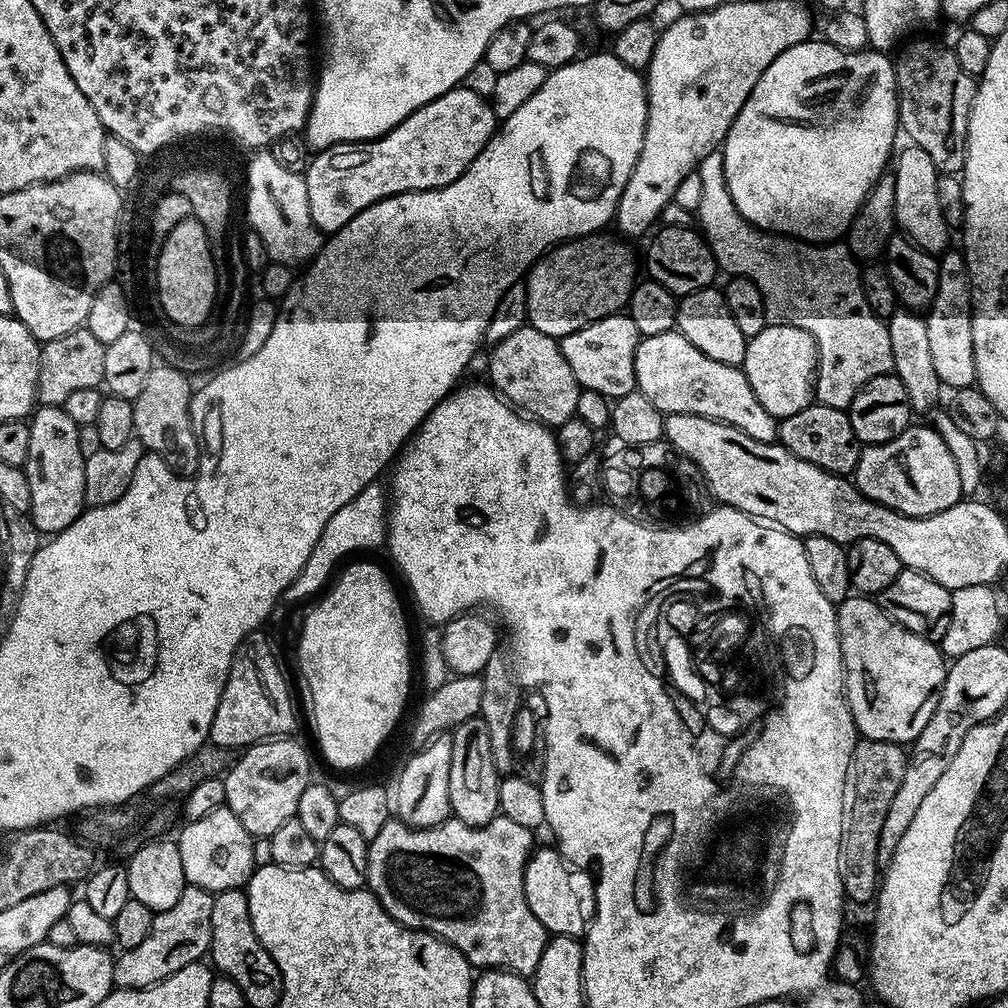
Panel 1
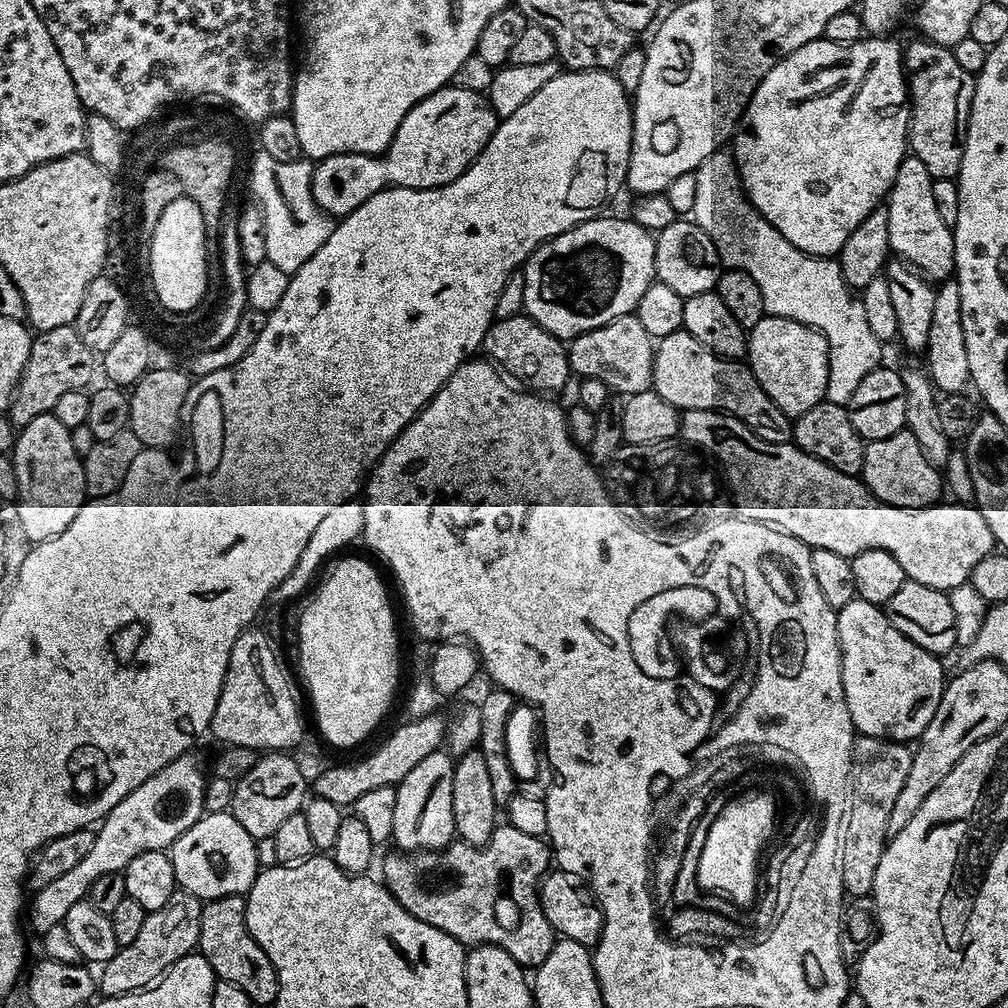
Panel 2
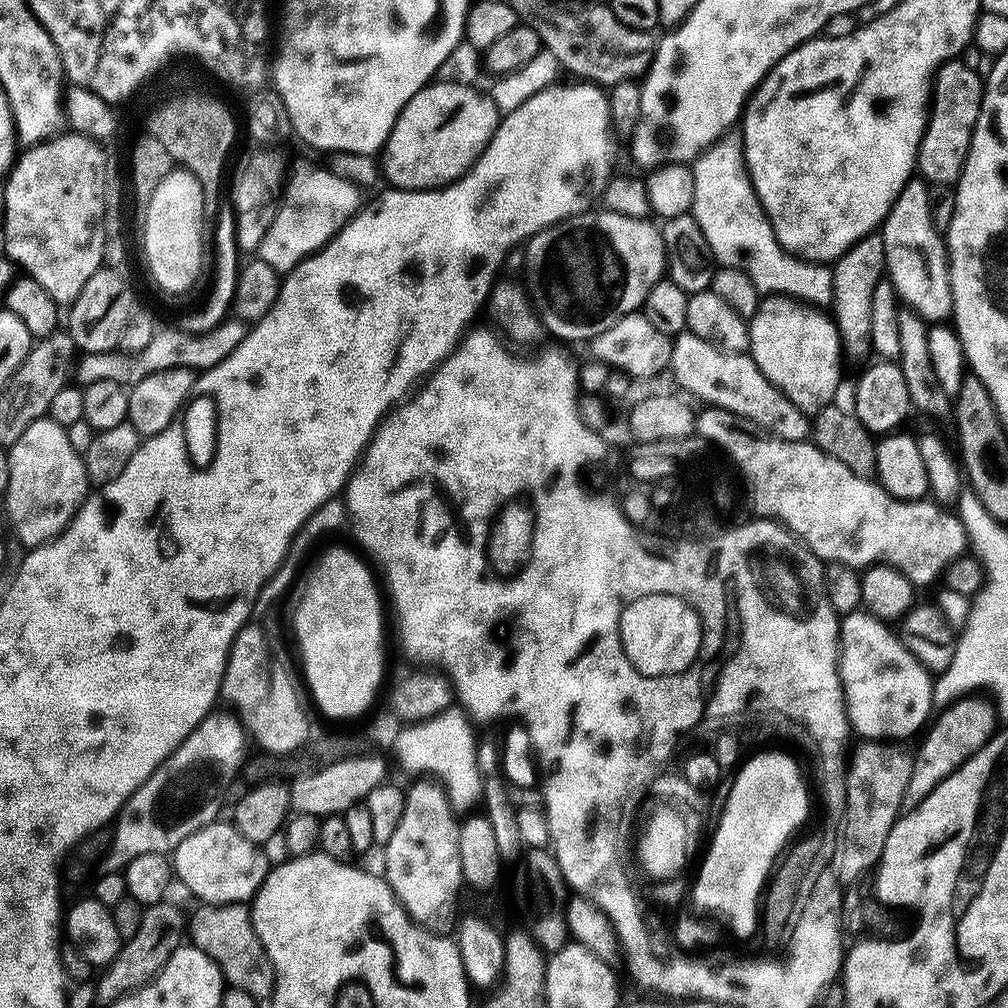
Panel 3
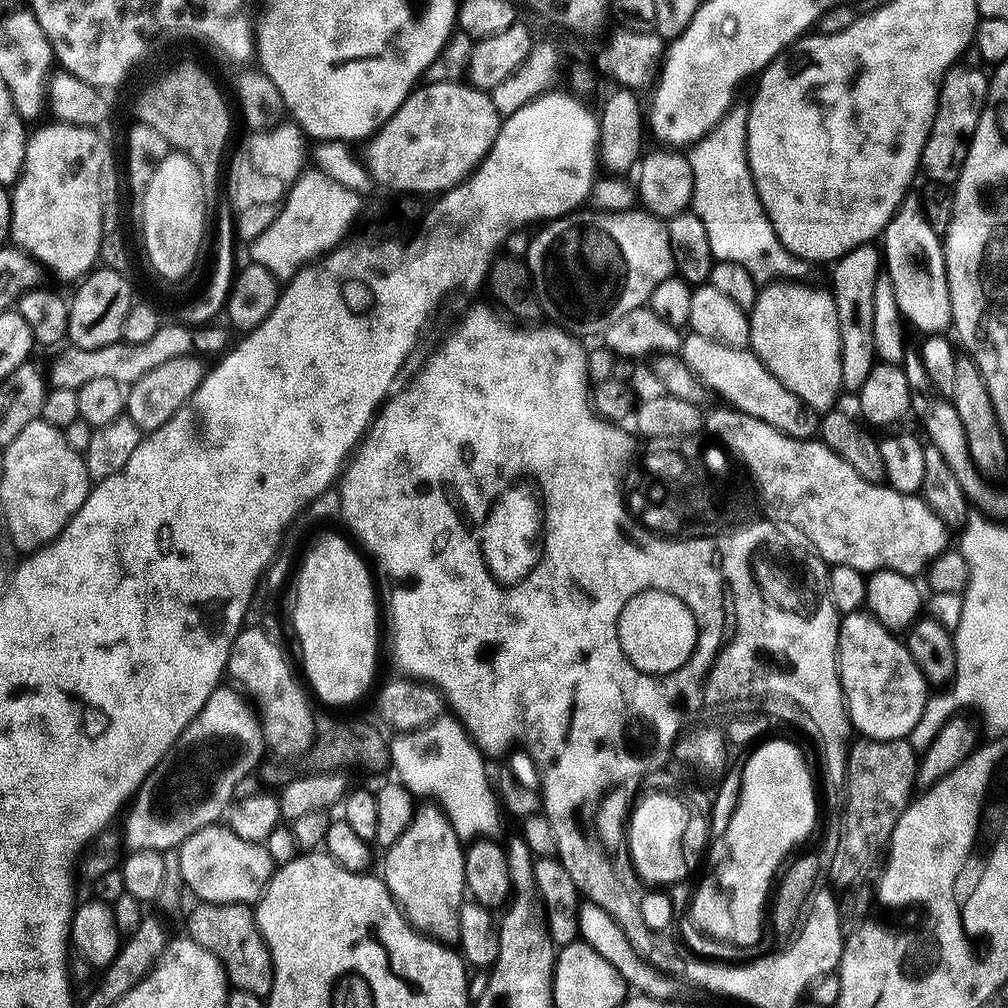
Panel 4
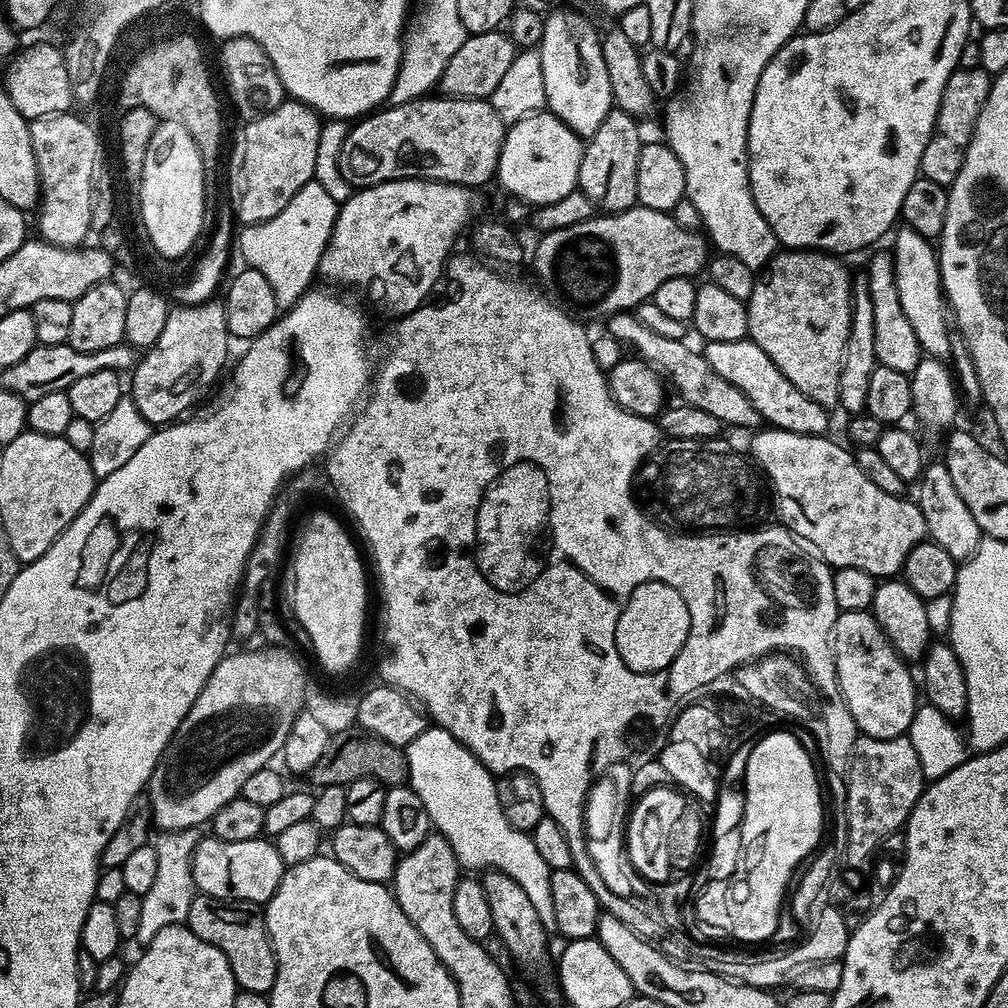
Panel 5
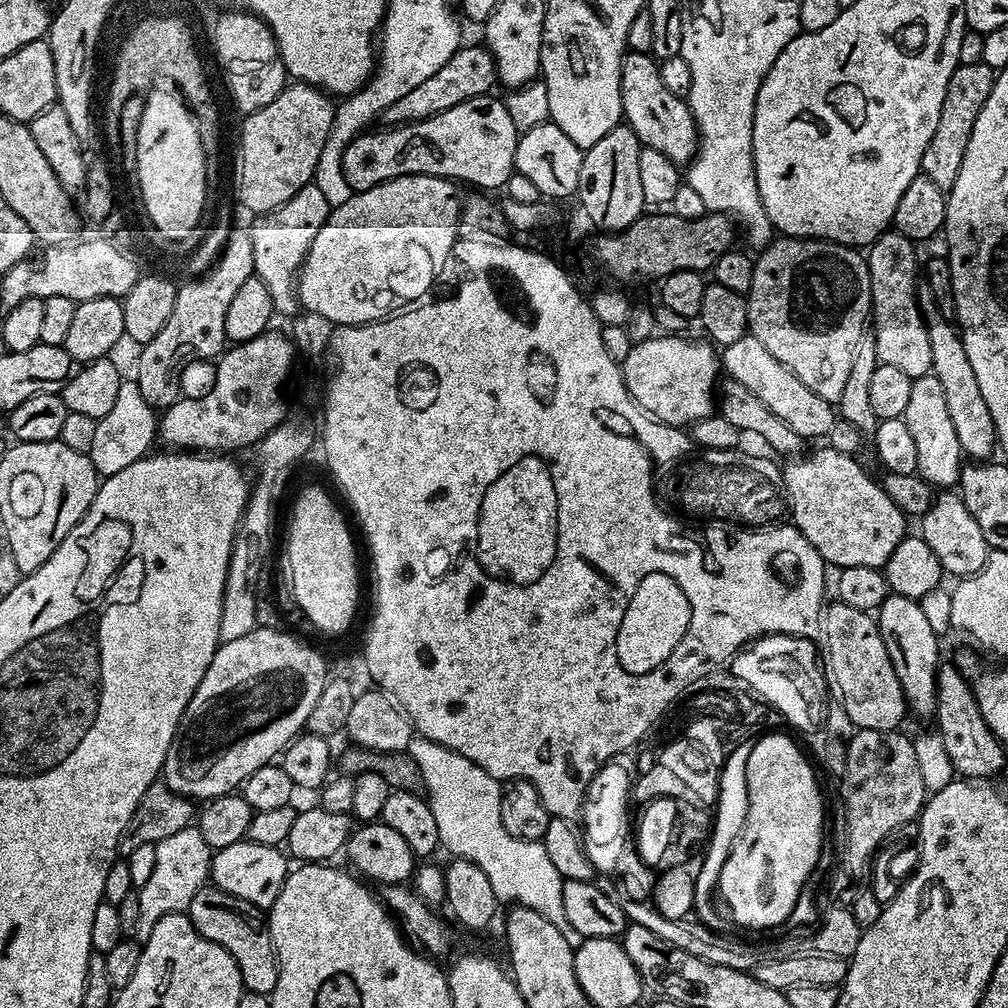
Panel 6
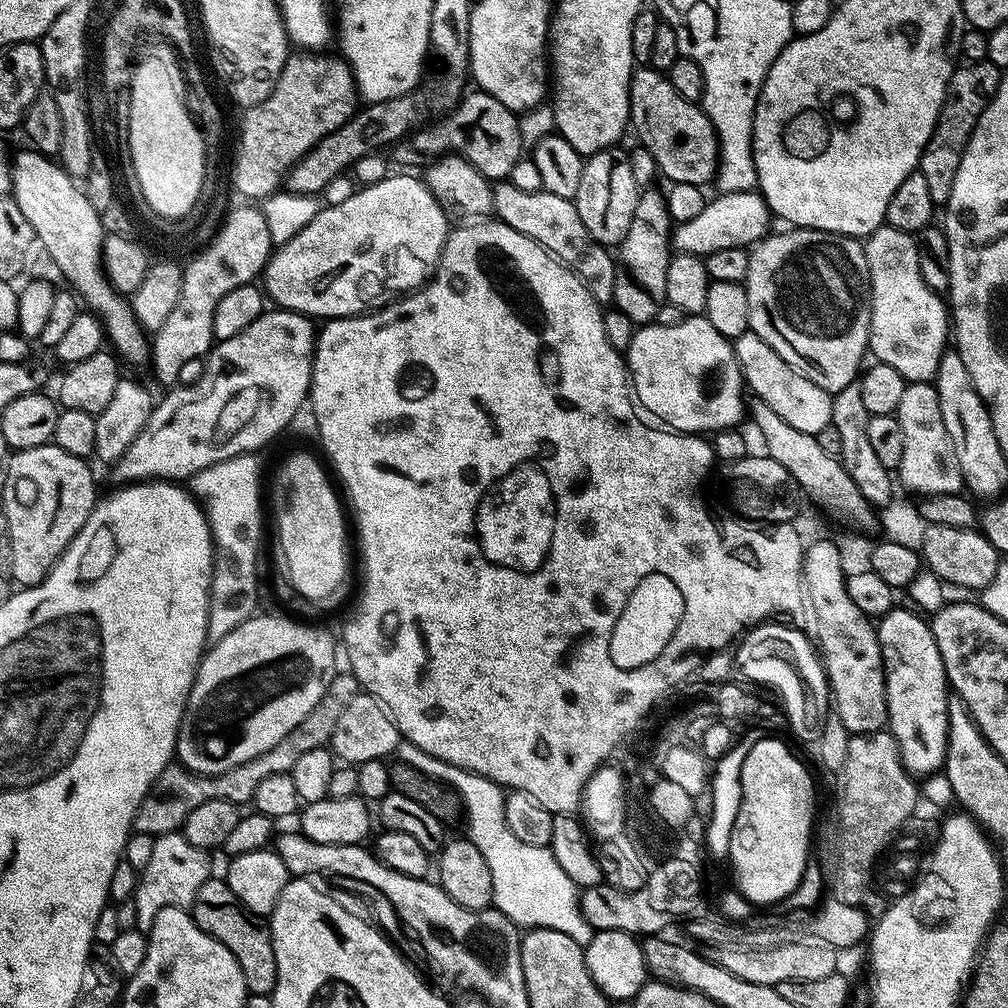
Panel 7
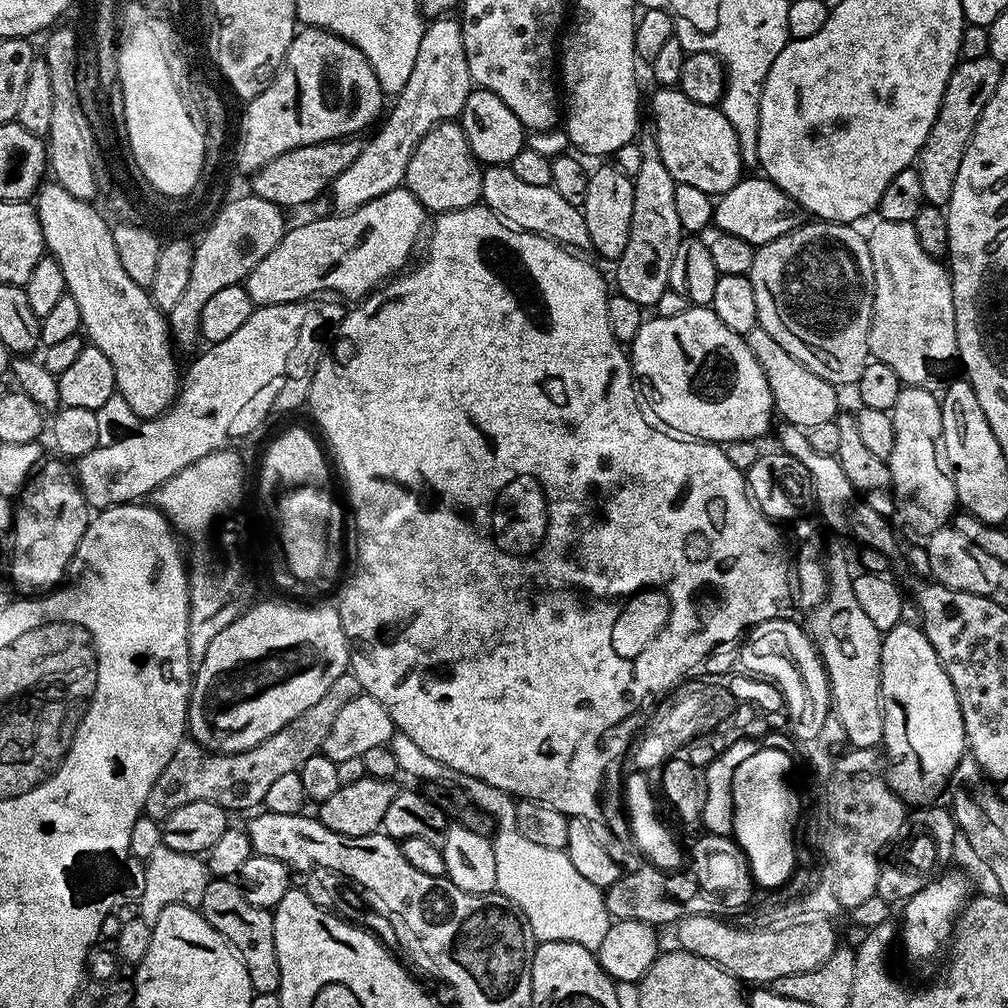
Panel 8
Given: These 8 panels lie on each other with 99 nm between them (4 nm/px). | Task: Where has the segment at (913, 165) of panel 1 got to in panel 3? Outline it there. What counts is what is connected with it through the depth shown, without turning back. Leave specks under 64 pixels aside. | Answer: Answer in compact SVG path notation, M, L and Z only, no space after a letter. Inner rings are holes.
M913 178L902 186L890 214L882 225L886 246L886 276L896 287L896 295L909 309L918 313L925 322L944 322L952 315L952 287L948 273L948 249L945 237L932 221L932 193L927 180Z

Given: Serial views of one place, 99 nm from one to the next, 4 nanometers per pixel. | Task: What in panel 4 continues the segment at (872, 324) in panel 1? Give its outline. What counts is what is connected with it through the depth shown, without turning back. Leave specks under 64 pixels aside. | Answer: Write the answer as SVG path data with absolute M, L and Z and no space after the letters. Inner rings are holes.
M739 102L733 103L715 128L691 145L687 157L694 170L694 194L690 208L702 222L702 226L706 226L706 238L710 238L713 257L716 260L738 262L738 266L746 266L750 278L754 278L760 286L779 281L781 278L799 277L796 275L806 268L805 261L797 260L782 246L778 234L774 234L774 226L770 226L766 210L756 192L756 183L748 165L748 108Z

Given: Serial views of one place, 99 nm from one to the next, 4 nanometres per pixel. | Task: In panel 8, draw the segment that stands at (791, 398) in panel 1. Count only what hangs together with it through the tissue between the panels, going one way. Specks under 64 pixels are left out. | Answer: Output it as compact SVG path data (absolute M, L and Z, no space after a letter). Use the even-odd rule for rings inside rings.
M805 222L794 231L774 238L774 242L759 245L754 254L754 262L747 274L748 281L754 286L754 302L758 305L757 325L764 328L766 334L770 334L770 338L774 338L774 342L778 342L778 346L782 346L782 350L786 350L786 354L790 354L790 358L798 358L798 362L802 362L802 366L806 366L806 370L814 370L814 374L818 374L818 378L826 378L826 382L837 386L843 386L843 384L848 384L848 386L856 385L858 378L862 378L864 365L869 363L870 360L868 335L870 334L872 307L874 306L874 286L876 283L874 282L874 270L872 269L868 242L865 233L863 231L860 233L858 229L859 227L850 224Z

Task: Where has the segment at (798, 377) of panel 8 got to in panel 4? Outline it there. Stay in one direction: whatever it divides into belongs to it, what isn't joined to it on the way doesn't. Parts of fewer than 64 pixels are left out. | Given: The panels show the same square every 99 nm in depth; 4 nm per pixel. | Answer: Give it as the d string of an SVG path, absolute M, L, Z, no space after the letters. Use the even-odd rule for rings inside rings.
M688 334L682 340L682 359L691 370L713 393L718 392L731 407L738 412L745 412L770 426L774 426L782 434L795 440L810 440L817 435L820 427L820 416L813 412L774 374L770 374L767 366L748 348L731 348L718 342L710 342L710 338L702 338Z

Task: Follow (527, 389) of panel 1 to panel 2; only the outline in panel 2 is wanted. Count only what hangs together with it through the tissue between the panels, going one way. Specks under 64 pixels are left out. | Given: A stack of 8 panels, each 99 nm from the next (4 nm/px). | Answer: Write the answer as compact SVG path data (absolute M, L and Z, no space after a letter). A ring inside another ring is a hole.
M527 314L501 316L493 319L492 324L488 327L484 335L482 352L501 373L507 374L513 381L521 380L521 382L524 383L521 385L533 393L552 394L548 392L560 392L568 384L570 369L565 345L562 343L560 337L549 334L537 320L533 320L532 317Z

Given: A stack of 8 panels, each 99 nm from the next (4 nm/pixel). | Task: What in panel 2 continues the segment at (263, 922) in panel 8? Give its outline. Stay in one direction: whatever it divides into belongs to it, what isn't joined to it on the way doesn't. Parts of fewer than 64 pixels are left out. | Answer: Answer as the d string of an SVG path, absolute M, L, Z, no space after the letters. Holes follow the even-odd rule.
M243 895L223 896L204 904L200 919L198 951L201 956L206 958L206 962L210 962L217 980L234 982L234 986L246 990L246 994L250 994L253 1005L271 1006L280 989L278 978L266 950L262 950L262 946L258 946L258 942L254 942L254 938L246 926L244 901Z

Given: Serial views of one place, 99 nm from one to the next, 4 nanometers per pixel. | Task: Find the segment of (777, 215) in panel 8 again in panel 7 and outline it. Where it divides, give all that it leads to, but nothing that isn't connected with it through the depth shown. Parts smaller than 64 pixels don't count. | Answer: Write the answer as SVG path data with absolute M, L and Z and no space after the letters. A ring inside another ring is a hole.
M759 191L720 192L705 203L702 214L690 218L690 222L676 224L671 233L671 247L676 252L706 257L714 254L714 250L727 250L729 246L751 249L769 235L768 220L770 213L768 203Z

